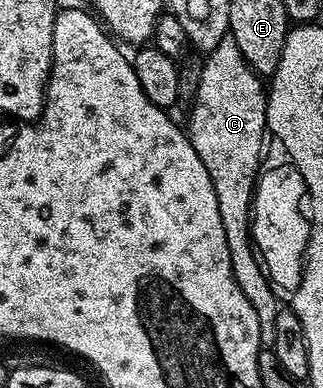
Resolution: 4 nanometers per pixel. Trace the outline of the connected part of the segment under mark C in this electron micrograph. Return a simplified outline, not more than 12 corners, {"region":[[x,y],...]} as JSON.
{"region":[[228,32],[203,60],[185,131],[273,349],[281,307],[251,237],[267,95]]}

